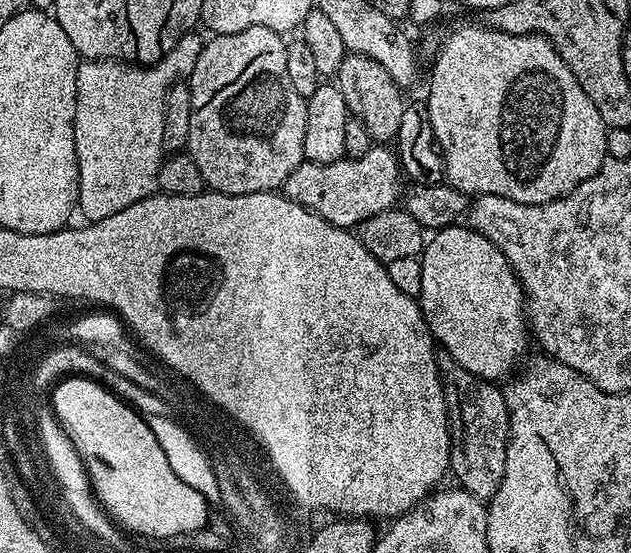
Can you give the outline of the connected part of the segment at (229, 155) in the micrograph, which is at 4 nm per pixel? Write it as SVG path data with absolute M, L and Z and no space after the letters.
M248 27L244 31L235 33L219 33L211 36L202 46L200 59L196 59L196 67L191 71L188 84L192 95L192 115L188 119L188 143L186 149L188 156L194 160L196 167L200 167L203 182L213 192L227 193L228 195L252 195L253 193L273 193L281 190L283 183L300 167L304 160L304 123L308 119L306 98L299 95L296 87L288 79L288 55L286 54L287 42L283 34L272 31L268 27Z

